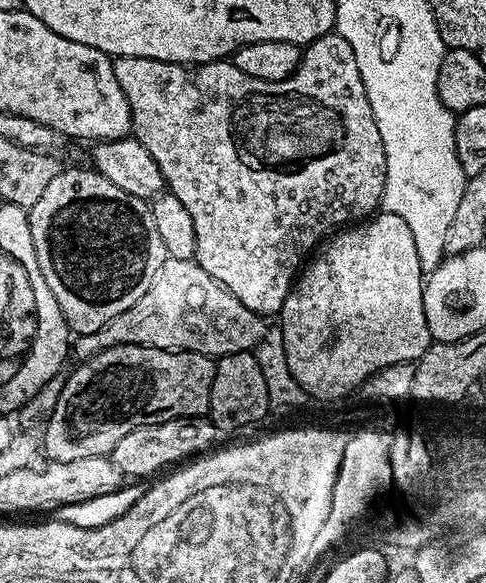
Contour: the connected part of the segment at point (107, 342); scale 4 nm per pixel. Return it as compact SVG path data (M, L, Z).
M168 256L165 262L161 262L161 270L157 270L157 275L153 277L153 282L149 282L149 290L133 302L129 310L117 314L117 318L109 318L101 330L93 334L85 334L78 337L73 344L73 356L75 360L82 362L95 356L101 350L112 348L118 344L143 344L146 348L170 348L180 352L200 352L202 356L218 358L228 356L234 352L246 352L254 349L263 338L265 331L264 317L259 316L249 306L237 302L217 278L209 278L205 270L196 260L182 260Z

